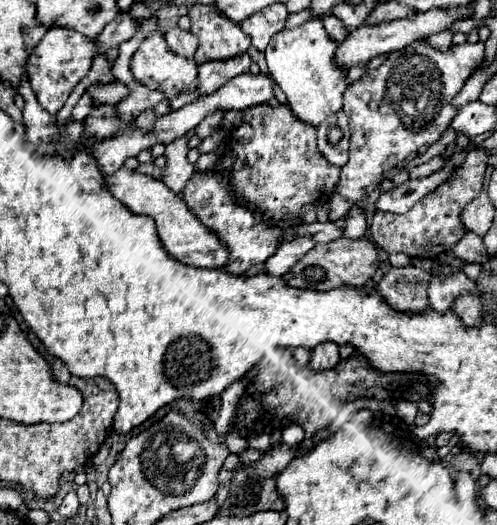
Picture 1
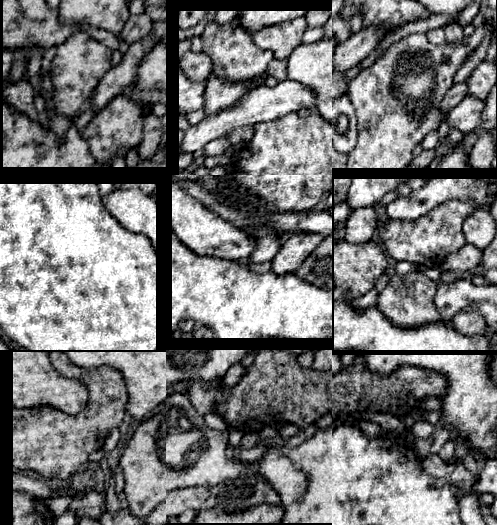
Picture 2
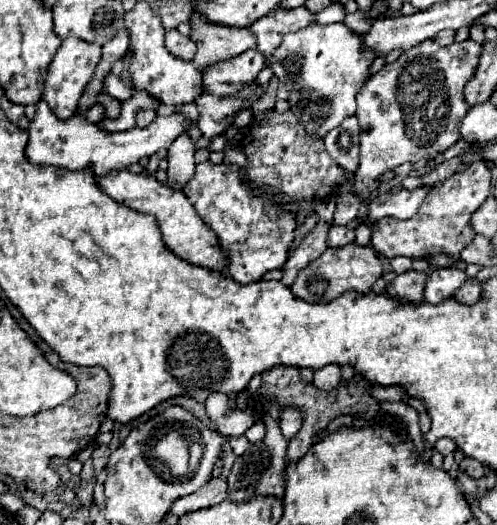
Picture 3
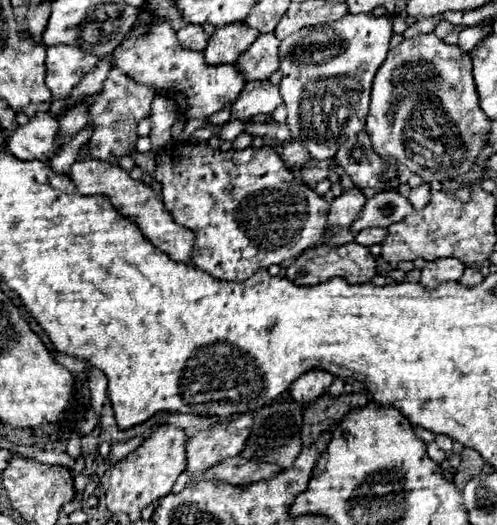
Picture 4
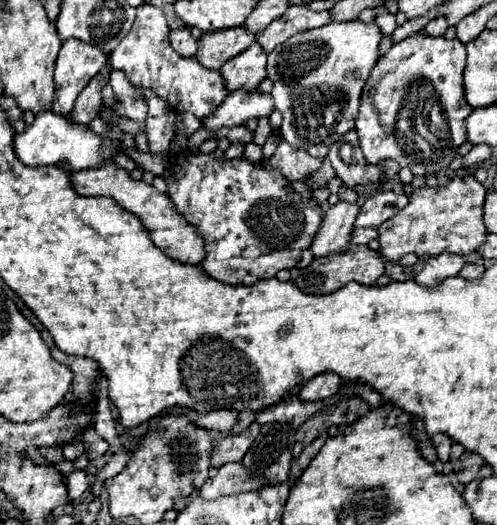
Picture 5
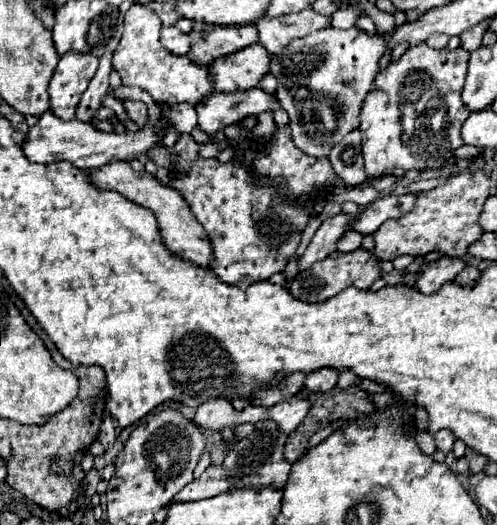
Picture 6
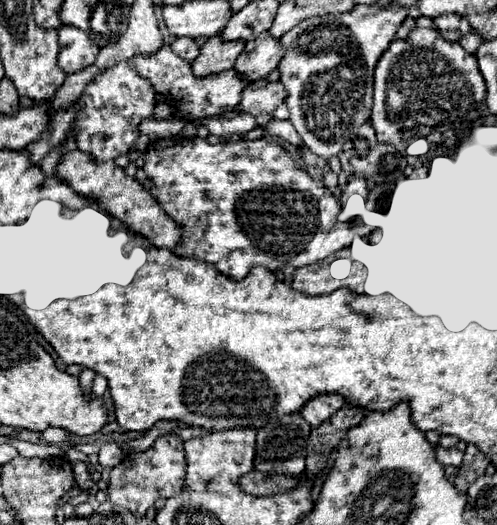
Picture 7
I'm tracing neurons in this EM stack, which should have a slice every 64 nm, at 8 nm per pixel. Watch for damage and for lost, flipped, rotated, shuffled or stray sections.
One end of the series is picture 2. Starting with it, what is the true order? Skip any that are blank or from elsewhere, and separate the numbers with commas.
2, 1, 3, 6, 5, 4, 7

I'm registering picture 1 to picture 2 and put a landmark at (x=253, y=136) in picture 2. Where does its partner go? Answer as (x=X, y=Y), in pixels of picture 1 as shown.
(x=234, y=124)

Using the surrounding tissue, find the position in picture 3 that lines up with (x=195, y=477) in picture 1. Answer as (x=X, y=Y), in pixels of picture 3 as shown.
(x=196, y=464)

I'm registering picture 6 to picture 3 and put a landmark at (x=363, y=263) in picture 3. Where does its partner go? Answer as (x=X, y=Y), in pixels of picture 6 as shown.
(x=363, y=265)

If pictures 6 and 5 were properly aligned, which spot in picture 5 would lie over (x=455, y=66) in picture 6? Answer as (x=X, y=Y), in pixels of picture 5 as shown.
(x=455, y=56)

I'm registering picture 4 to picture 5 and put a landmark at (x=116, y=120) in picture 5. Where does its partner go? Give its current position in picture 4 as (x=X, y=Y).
(x=114, y=120)

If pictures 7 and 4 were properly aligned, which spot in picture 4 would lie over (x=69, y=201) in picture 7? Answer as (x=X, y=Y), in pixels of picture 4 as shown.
(x=73, y=203)

